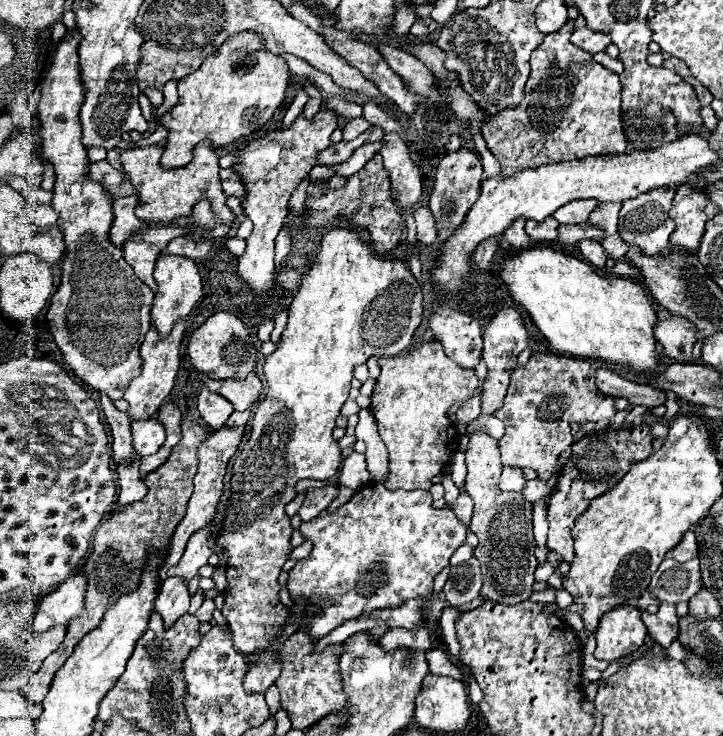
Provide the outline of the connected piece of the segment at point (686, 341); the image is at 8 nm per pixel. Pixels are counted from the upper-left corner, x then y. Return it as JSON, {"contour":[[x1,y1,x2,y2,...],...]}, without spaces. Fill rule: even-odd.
{"contour":[[672,316,668,320,658,320,654,326,656,340,664,346,664,354,674,362,692,362,692,348,696,342,696,328,680,318]]}

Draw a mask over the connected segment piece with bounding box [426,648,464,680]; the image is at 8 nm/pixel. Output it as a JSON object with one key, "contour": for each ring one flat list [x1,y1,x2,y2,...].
{"contour":[[432,648,428,654,428,666,430,666,430,672,432,674,440,674,440,676,450,676,450,678,458,678,462,680,464,678,464,672,460,666,452,664,452,660,448,658,448,654,442,650,442,648]]}

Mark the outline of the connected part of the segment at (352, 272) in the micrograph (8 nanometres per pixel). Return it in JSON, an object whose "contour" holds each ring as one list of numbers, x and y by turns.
{"contour":[[336,226,336,228,330,228,324,238,320,240,318,244,318,252,316,252,316,258,314,258,314,264,310,266,310,270,302,276,302,282,300,282,300,290,298,294,294,296,290,308,288,308,288,326,280,338,280,342,276,344,276,350,266,356,266,362,264,362,264,376,266,376,266,382,268,382,268,390,266,390,266,396,264,396,264,402,260,402,256,414,254,414,254,420,252,420,252,430,250,430,250,438,246,440,246,444,242,444,242,448,236,452,234,456,234,462,232,462,232,496,228,500,228,506,226,506,226,516,224,516,224,530,220,534,220,538,216,540,218,548,228,552,228,566,226,566,226,578,228,578,228,586,224,590,224,598,226,598,226,604,222,608,222,614,230,626,230,632,232,632,232,642,236,644,234,648,242,654,252,654,260,648,266,646,268,638,280,628,280,624,284,624,284,618,288,616,288,608,280,604,278,600,278,590,280,590,280,584,278,584,278,574,282,570,282,564,288,560,288,554,292,550,290,546,290,536,294,532,294,528,290,526,290,518,286,516,284,512,284,506,296,496,296,482,302,480,302,478,314,478,314,480,328,480,332,478,338,468,340,468,340,448,336,444,336,440,332,438,332,430,334,430,334,422,336,422,336,416,340,414,340,408,342,404,348,400,348,392,350,392,350,380,354,376,354,368,358,364,366,364,368,358,384,358,384,356,394,356,398,352,404,352,412,346,412,336,416,332,416,328,420,326,422,322,422,286,418,284,418,280,412,276,408,264,400,258,392,258,392,256,380,256,372,250,372,246,368,242,364,242,354,230,350,228,344,228,344,226]]}

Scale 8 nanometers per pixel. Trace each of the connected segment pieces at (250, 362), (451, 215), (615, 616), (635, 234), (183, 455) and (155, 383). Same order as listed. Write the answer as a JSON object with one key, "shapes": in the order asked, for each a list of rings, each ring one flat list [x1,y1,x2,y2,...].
{"shapes":[[[216,312,200,328,196,328,188,340,188,358,198,372,210,372,212,378,246,378,258,360,252,336,244,322,230,312]],[[462,146,456,152,444,154,444,158,438,164,434,190,432,190,430,204,428,204,432,214,436,216,438,240,444,242,462,224,466,212,472,206,472,200,476,200,478,194,480,194,480,182,482,182,482,160,476,152]],[[634,606,614,608,612,612,606,612,600,618,600,624,594,632,594,638,598,642,594,656,598,660,608,662,630,656,644,644,646,636,648,632,644,628,638,608]],[[660,188,644,196,626,200,620,210,620,228,618,228,618,234,622,236,622,240,628,246,638,246,644,254,654,254,668,248,668,240,674,232,674,224,672,224,672,218,668,216,668,210,672,206,674,196,676,196,674,188]],[[182,420,182,440,176,444,176,448,172,450,172,454,168,456,168,460,152,470,146,478,144,484,148,486,148,494,144,496,144,500,138,500,136,504,126,504,124,508,116,508,112,510,102,524,96,530,94,536,94,548,92,554,88,556,86,564,84,564,84,574,88,578,88,590,86,590,86,604,84,604,84,612,72,620,66,626,66,638,60,644,60,648,56,652,52,652,40,672,30,676,28,686,24,686,24,694,32,700,32,702,42,702,42,698,48,694,48,688,54,680,54,672,66,662,66,658,72,654,74,646,90,632,94,630,100,620,104,618,104,612,108,610,110,604,114,604,122,594,134,592,140,586,140,578,142,578,142,570,146,566,148,554,150,550,156,550,158,554,164,554,170,538,176,530,176,524,184,518,186,512,186,504,190,500,192,494,192,478,196,474,198,468,198,460,196,460,196,448,208,438,206,428,196,422,196,420]],[[178,320,166,338,162,338,154,328,150,328,150,332,146,334,146,340,140,346,140,356,142,356,140,376,130,382,124,394,124,400,128,400,130,404,128,414,132,420,152,418,158,412,158,408,164,404,166,396,170,394,174,386,174,378,180,368,180,342,184,338,184,330,186,330,186,320]]]}

